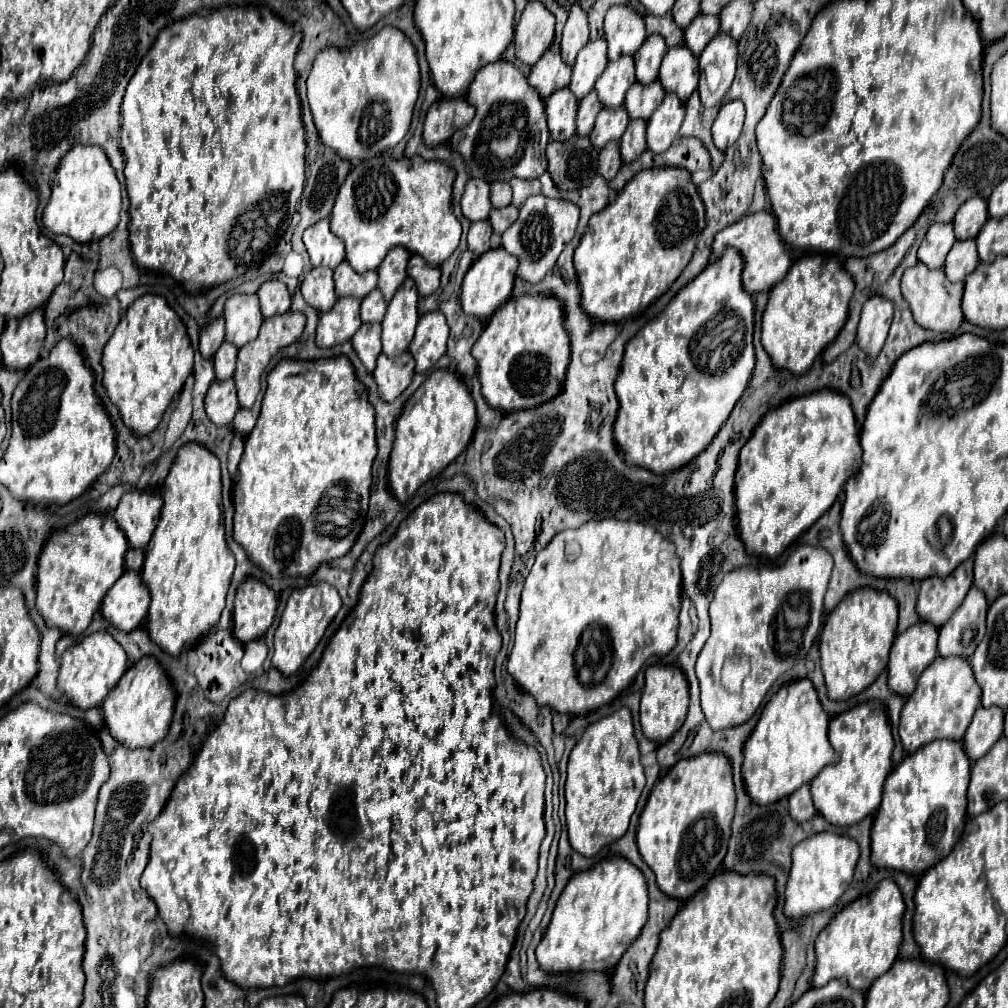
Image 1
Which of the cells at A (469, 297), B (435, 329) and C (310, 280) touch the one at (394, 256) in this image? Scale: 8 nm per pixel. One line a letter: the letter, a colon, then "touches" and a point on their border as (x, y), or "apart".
A: apart
B: apart
C: apart

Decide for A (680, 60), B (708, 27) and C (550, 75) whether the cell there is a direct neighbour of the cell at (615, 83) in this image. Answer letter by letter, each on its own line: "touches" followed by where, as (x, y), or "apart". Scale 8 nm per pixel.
A: apart
B: apart
C: apart

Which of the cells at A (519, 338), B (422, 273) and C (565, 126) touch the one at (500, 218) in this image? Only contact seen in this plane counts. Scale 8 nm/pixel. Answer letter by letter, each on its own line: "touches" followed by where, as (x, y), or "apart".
A: apart
B: apart
C: apart

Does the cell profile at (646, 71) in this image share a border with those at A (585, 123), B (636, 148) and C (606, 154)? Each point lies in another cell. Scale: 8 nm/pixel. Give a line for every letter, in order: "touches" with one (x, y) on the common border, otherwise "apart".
A: apart
B: apart
C: apart

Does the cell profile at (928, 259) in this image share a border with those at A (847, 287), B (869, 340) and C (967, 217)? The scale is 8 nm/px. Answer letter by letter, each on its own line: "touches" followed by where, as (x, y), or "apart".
A: apart
B: apart
C: touches (954, 230)

